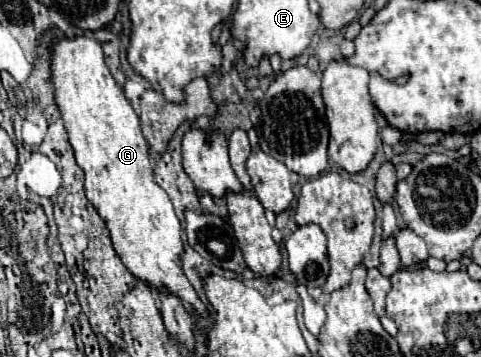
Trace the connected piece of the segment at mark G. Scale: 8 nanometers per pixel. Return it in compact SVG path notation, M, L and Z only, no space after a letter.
M80 36L54 40L52 84L78 166L86 174L86 198L104 218L124 266L158 292L182 300L190 314L208 314L182 270L182 226L168 194L154 182L140 118L104 64L100 42Z

